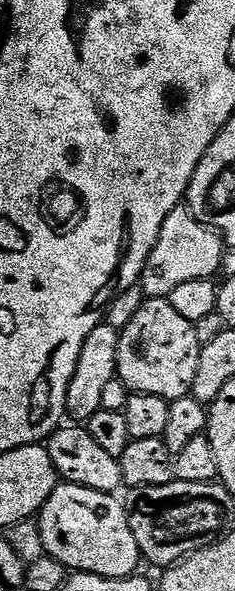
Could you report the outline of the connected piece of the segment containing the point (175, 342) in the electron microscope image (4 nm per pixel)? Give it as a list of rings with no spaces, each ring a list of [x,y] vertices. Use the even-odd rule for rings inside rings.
[[[170,299],[142,301],[144,304],[131,316],[127,325],[122,325],[117,346],[117,378],[125,382],[132,393],[157,394],[157,398],[165,398],[168,402],[176,402],[184,396],[190,397],[193,378],[197,374],[197,358],[201,347],[197,338],[195,325],[181,318],[177,310],[173,310]]]

